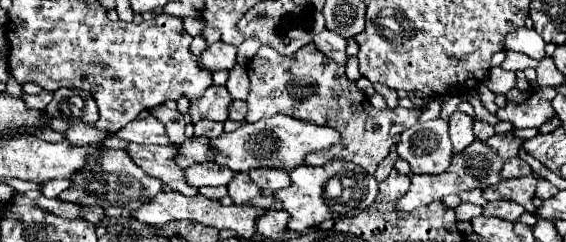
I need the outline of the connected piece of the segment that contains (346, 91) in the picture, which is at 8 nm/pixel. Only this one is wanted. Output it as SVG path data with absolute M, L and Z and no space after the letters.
M314 43L298 49L294 57L282 57L272 47L262 45L248 63L246 73L250 79L246 123L282 113L294 119L320 121L320 125L328 125L340 133L340 143L330 145L320 153L308 153L308 157L304 157L304 165L324 165L330 159L346 159L374 175L378 163L392 149L392 137L402 133L406 127L412 127L420 117L420 111L404 107L376 111L356 83L344 75L344 69L334 61L328 61L328 57L324 57Z

